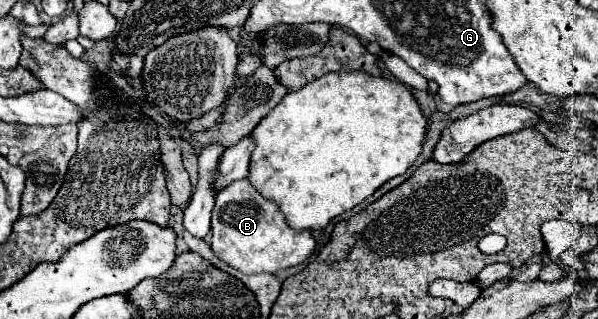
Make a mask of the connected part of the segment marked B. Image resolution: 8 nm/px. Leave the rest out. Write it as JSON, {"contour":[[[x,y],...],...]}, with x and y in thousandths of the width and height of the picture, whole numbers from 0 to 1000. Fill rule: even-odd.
{"contour":[[[398,561],[361,611],[351,768],[368,812],[408,856],[465,856],[475,837],[508,824],[522,799],[528,755],[518,724],[492,724],[465,643],[425,599],[415,561]]]}

